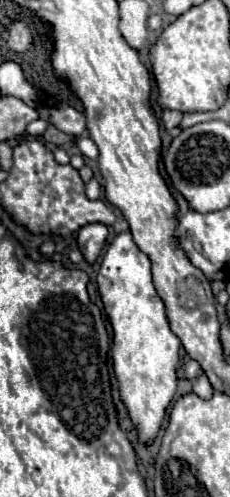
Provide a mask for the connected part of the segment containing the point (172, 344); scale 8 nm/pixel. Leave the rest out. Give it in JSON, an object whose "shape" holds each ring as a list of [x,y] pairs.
{"shape":[[[119,233],[113,243],[107,247],[101,269],[97,273],[97,287],[101,293],[101,301],[107,313],[107,319],[113,327],[113,347],[111,347],[111,357],[113,357],[113,371],[119,381],[119,393],[121,401],[125,403],[127,417],[131,419],[133,427],[139,433],[139,439],[145,445],[151,445],[153,439],[159,435],[159,429],[163,425],[165,413],[169,403],[173,401],[177,393],[177,363],[179,363],[179,349],[181,343],[177,335],[169,329],[167,317],[165,317],[165,307],[163,301],[159,299],[153,281],[151,281],[151,261],[149,257],[133,243],[131,233]]]}

